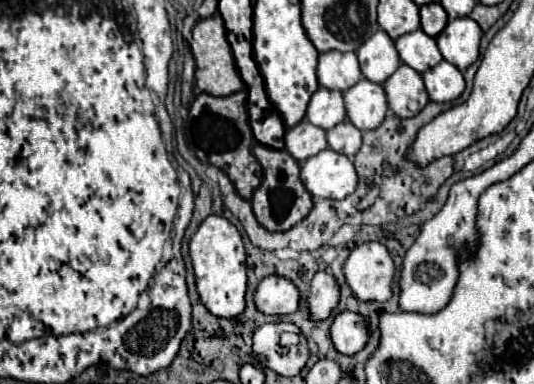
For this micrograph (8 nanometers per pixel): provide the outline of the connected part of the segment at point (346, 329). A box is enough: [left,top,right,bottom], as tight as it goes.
[331,312,367,356]

